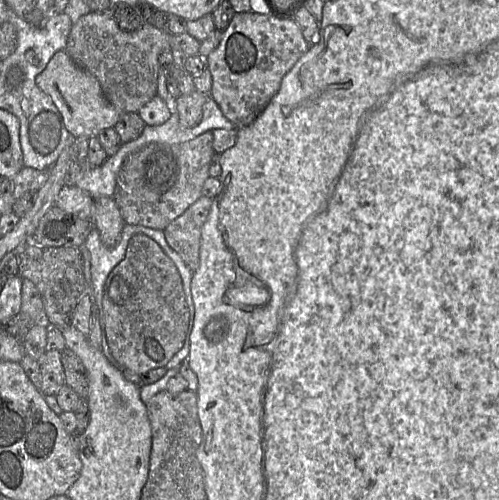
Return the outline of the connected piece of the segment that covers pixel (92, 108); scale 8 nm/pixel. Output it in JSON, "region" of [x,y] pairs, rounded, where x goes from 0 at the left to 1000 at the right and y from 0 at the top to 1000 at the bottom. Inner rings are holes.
{"region":[[[130,100],[108,106],[90,138],[72,152],[70,168],[102,196],[144,276],[196,274],[202,262],[228,254],[242,232],[210,196],[198,162],[154,132]]]}

